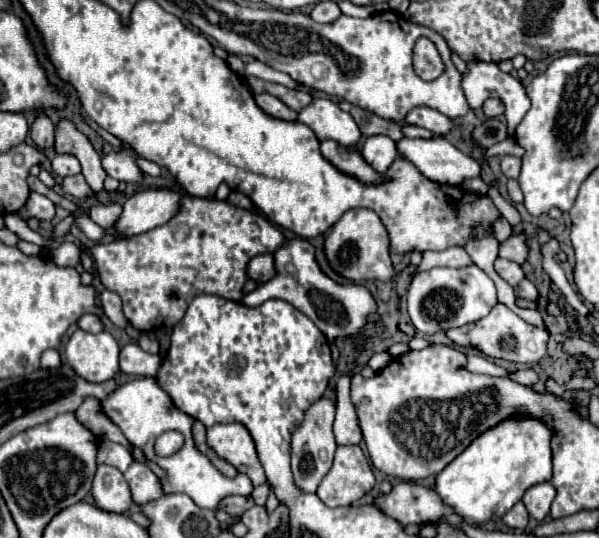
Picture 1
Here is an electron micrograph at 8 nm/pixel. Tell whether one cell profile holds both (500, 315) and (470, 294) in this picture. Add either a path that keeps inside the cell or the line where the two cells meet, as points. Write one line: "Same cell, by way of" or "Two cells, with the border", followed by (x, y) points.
Two cells, with the border (446, 332), (449, 329), (462, 327), (486, 317), (498, 302)

